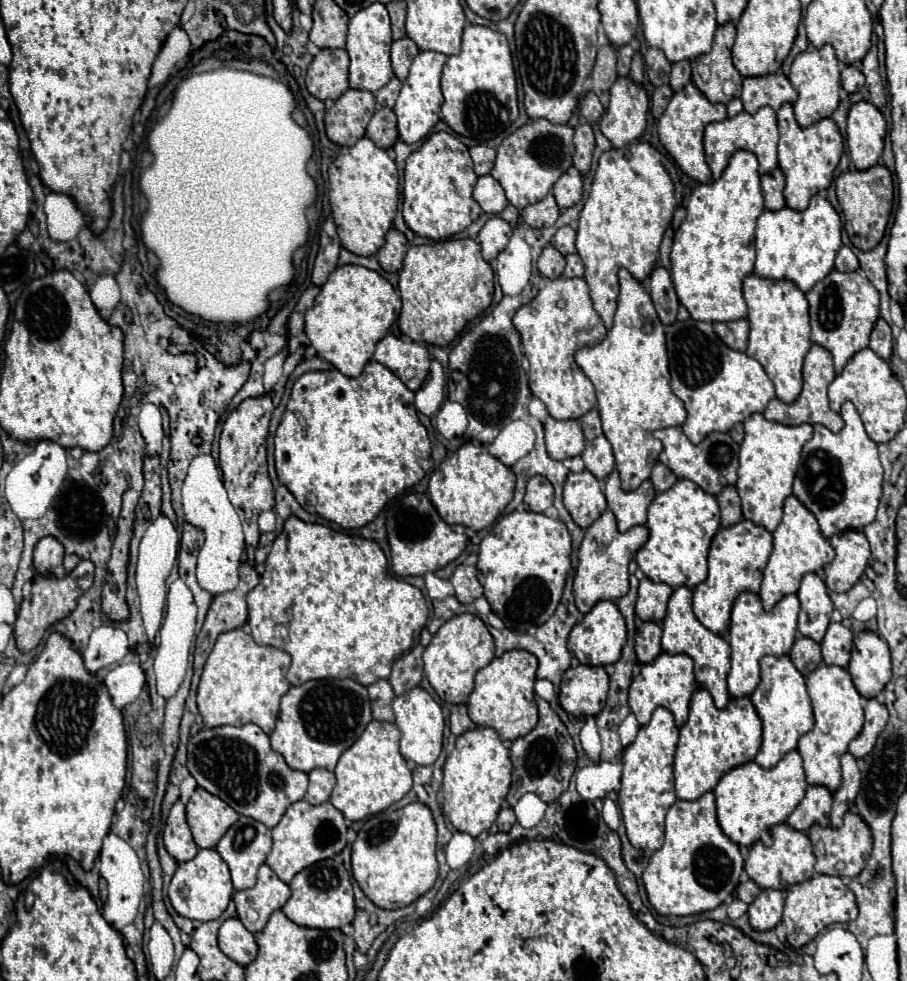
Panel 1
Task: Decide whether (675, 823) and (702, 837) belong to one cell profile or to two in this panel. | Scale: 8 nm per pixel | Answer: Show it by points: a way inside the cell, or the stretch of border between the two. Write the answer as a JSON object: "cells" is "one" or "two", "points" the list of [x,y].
{"cells":"one","points":[[703,836]]}

